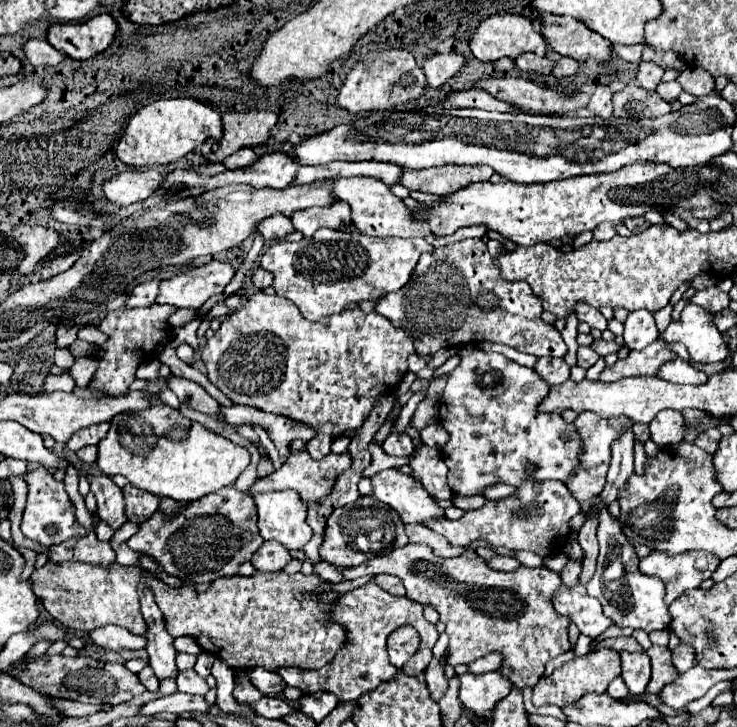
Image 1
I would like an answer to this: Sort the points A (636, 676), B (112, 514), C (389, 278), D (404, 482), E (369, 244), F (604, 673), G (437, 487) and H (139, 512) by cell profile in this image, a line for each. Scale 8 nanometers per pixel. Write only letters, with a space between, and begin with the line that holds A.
A
B
C E
D
F
G
H

